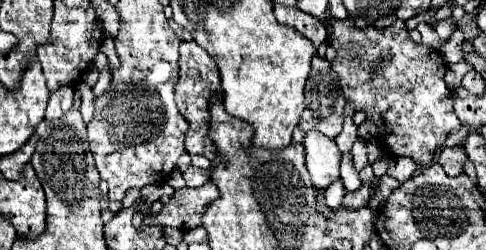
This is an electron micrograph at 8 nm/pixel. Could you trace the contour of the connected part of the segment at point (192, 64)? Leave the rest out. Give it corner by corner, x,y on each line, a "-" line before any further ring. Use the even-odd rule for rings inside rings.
181,41
179,51
181,57
179,57
179,81
175,85
175,103
179,113
189,123
189,131
185,133
185,149
189,155
205,155
207,159
213,159
213,143
207,137
207,123
209,123
207,101
213,93
221,91
219,69
215,61
209,57
209,53
195,41

